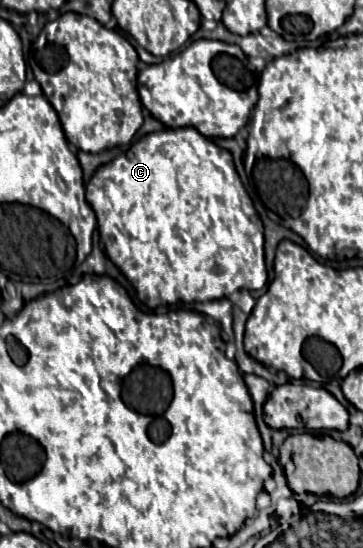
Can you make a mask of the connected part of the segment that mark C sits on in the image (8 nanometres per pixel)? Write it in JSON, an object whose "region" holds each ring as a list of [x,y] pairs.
{"region":[[[166,128],[160,132],[146,134],[133,143],[126,154],[114,158],[112,162],[100,166],[94,176],[90,178],[86,186],[86,198],[92,210],[98,218],[98,232],[100,240],[104,242],[106,256],[122,270],[122,274],[132,282],[136,288],[138,300],[142,300],[146,306],[156,308],[160,304],[176,304],[176,302],[206,302],[216,298],[226,298],[236,290],[260,290],[268,282],[268,272],[264,254],[264,226],[258,216],[258,212],[252,206],[252,198],[248,198],[248,192],[244,190],[240,176],[236,174],[232,154],[220,146],[216,146],[210,138],[202,136],[196,128]]]}

